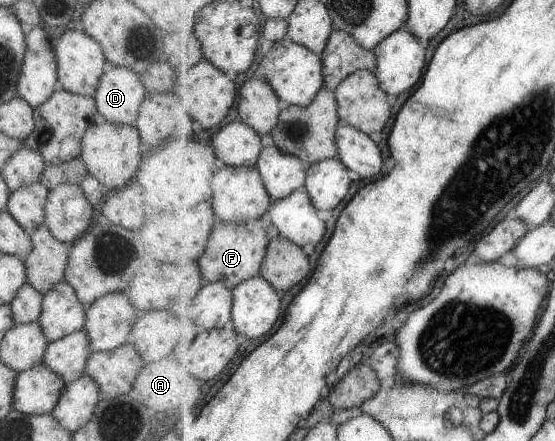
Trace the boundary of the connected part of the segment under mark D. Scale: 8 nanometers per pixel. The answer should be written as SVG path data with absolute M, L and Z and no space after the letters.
M107 66L97 80L92 100L100 120L115 125L132 125L139 104L147 94L139 74L126 67Z

